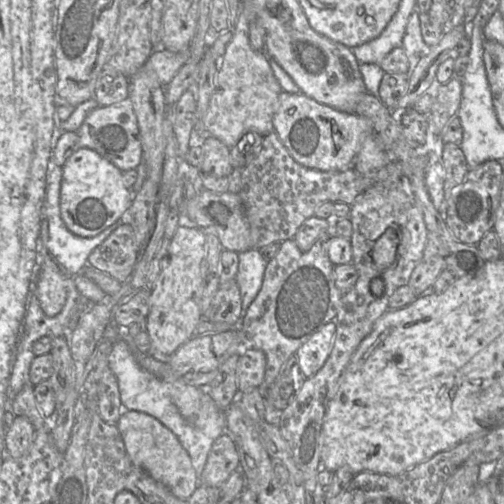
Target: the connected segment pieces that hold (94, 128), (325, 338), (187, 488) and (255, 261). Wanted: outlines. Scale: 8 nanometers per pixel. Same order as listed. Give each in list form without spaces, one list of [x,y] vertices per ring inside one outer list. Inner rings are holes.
[[[130,99],[112,106],[99,106],[85,118],[76,131],[79,148],[89,148],[109,160],[121,171],[135,169],[143,161],[143,149],[139,139],[139,127]]]
[[[330,321],[312,334],[296,351],[301,372],[306,378],[316,374],[326,362],[335,334],[336,325]]]
[[[123,410],[118,430],[131,461],[154,480],[167,487],[179,499],[187,500],[199,485],[198,477],[187,451],[173,432],[156,418],[139,411]]]
[[[255,248],[238,253],[238,257],[238,272],[235,281],[240,289],[242,311],[244,311],[248,309],[262,287],[264,272],[269,260],[266,260]]]

